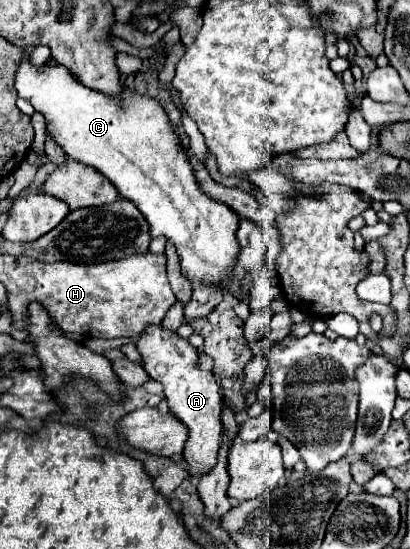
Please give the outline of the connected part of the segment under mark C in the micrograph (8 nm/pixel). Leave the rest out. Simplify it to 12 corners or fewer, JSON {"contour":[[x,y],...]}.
{"contour":[[17,71],[71,159],[223,285],[239,217],[211,201],[155,99]]}

